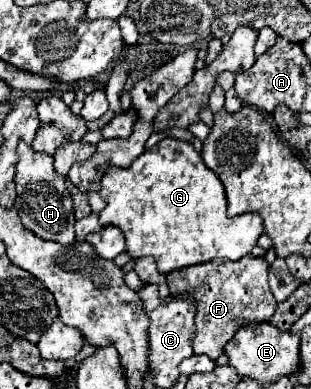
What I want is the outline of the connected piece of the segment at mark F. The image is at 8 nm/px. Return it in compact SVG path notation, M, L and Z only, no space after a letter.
M243 256L237 262L211 260L199 266L188 266L167 274L167 284L172 296L189 294L195 299L195 334L191 340L195 354L205 354L211 360L223 354L225 344L239 326L249 322L265 322L273 316L277 300L267 284L269 264L265 258Z

